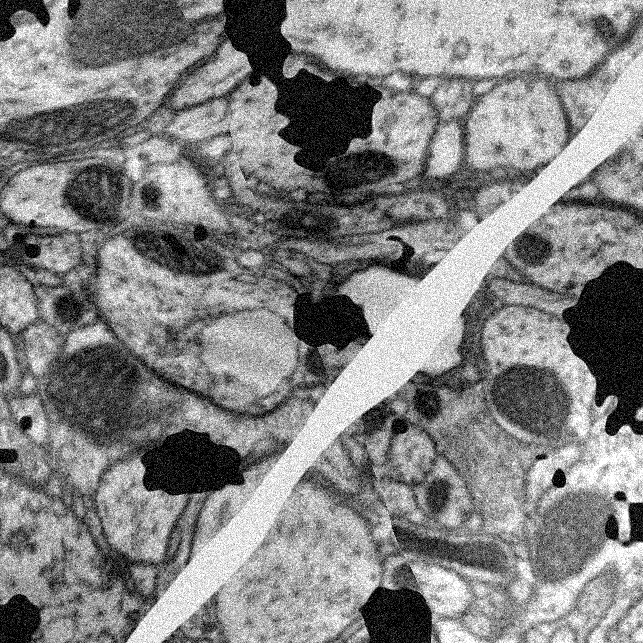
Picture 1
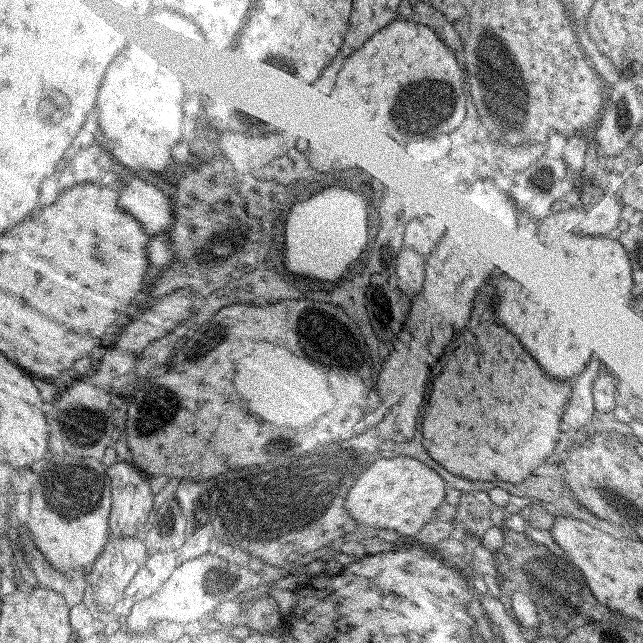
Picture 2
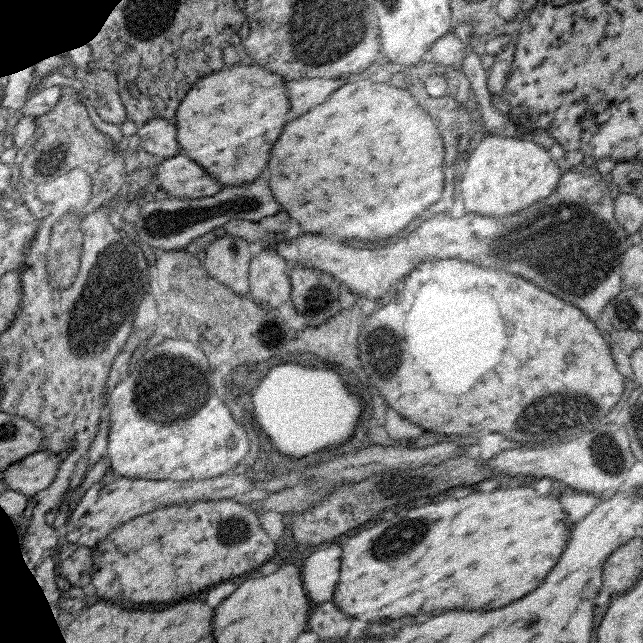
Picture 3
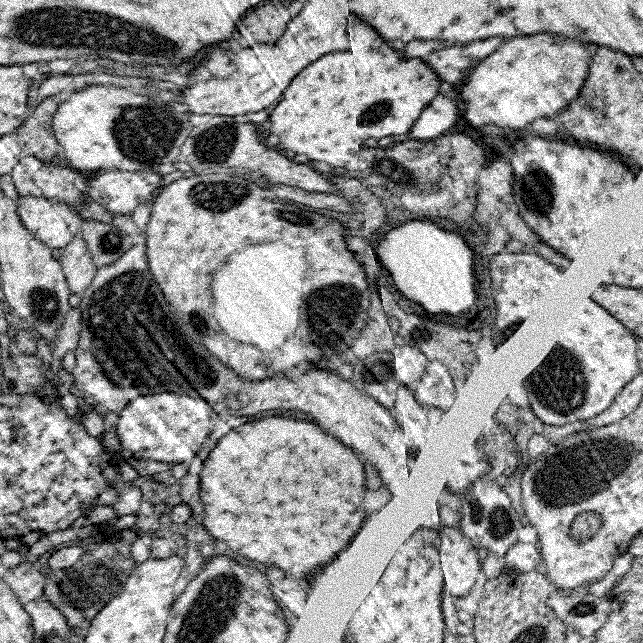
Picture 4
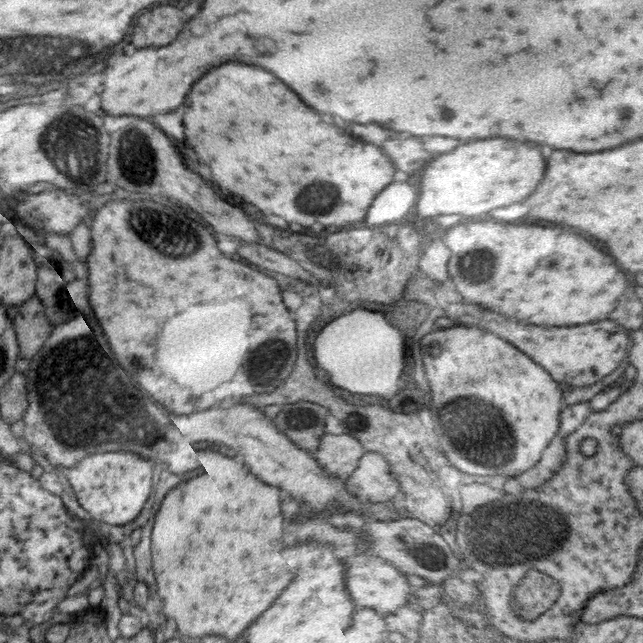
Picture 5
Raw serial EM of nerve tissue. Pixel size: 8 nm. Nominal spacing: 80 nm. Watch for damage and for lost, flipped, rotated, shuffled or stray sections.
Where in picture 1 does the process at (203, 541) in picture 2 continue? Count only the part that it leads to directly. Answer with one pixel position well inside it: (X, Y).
(42, 343)

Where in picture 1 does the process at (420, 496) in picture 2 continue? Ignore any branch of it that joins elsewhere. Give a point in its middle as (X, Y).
(143, 509)

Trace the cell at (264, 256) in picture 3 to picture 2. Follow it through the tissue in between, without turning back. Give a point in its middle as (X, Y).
(410, 273)

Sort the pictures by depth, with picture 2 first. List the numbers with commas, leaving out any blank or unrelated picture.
2, 4, 5, 3, 1

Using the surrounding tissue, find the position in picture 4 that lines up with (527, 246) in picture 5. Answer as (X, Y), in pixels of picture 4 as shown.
(576, 166)

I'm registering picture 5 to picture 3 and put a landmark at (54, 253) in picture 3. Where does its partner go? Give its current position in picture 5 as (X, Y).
(530, 602)

